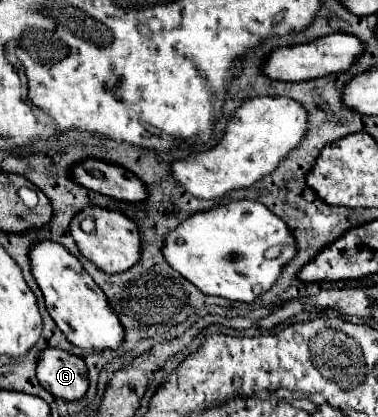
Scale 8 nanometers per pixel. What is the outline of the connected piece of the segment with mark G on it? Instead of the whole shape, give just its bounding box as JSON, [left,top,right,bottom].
[36,349,88,401]

